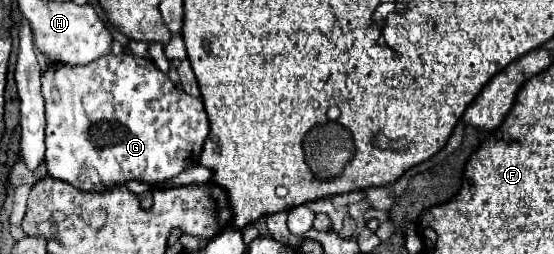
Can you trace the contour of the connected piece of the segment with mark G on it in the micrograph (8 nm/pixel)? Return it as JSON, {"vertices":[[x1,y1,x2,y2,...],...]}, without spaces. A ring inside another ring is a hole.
{"vertices":[[109,54,85,66,55,62,45,68,41,82,47,114,45,162,49,176,65,180,81,190,103,190,107,186,125,184,127,180,155,186,175,178,185,168,199,164,203,142,209,134,203,102,177,88,149,58]]}

